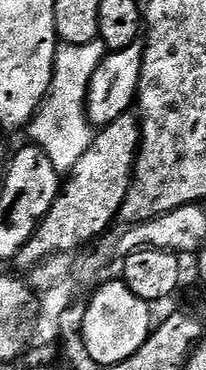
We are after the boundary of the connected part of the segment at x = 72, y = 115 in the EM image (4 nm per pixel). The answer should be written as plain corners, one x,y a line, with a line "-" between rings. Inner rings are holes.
97,41
86,45
70,45
65,43
57,46
56,60
54,61
54,73
52,84
48,90
48,96
44,98
38,112
39,118
45,119
44,127
32,125
27,128
31,142
42,148
54,161
54,169
61,173
67,173
82,161
82,153
90,149
94,138
94,131
88,123
86,113
86,97
90,89
90,79
94,77
94,71
104,59
106,48
103,43
-
59,123
72,123
72,127
56,127

